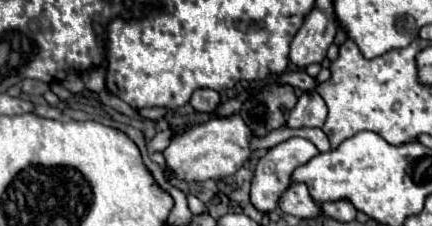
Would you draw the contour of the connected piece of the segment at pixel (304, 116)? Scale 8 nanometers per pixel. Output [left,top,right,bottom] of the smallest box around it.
[286,91,328,127]

